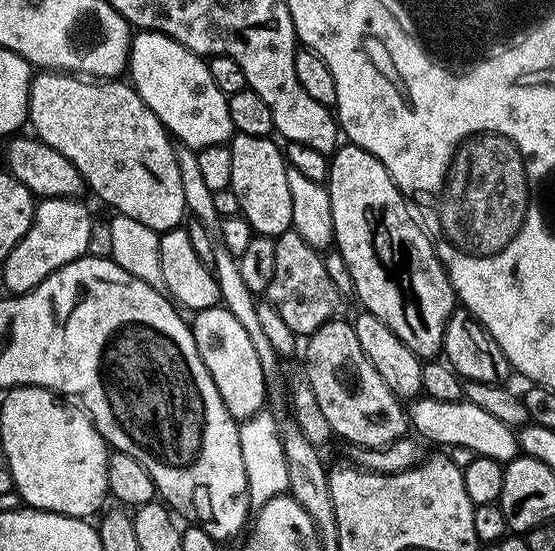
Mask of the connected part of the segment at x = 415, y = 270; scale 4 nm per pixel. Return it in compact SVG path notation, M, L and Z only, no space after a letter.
M351 142L331 153L326 187L330 194L330 214L334 218L334 248L346 258L346 266L350 266L350 278L354 278L356 287L355 299L360 299L370 314L382 318L382 322L386 322L386 326L390 326L390 330L394 330L394 334L398 334L416 356L439 357L448 320L458 308L456 291L431 236L424 231L404 193L374 154Z

